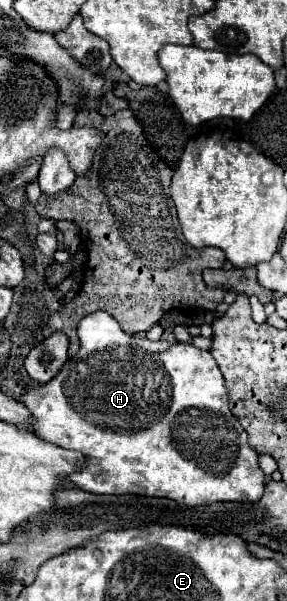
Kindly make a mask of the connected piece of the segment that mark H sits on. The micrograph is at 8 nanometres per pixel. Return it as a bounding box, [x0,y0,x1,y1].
[20,311,264,507]

